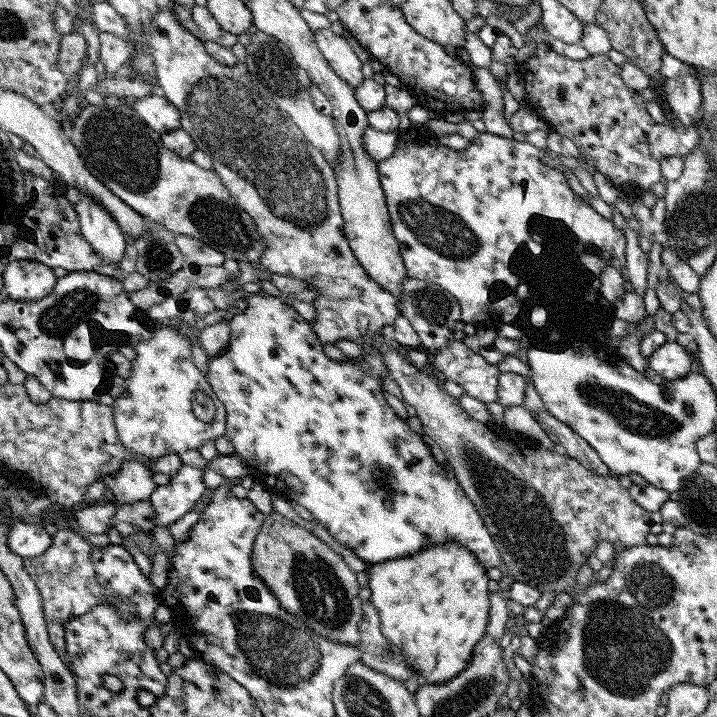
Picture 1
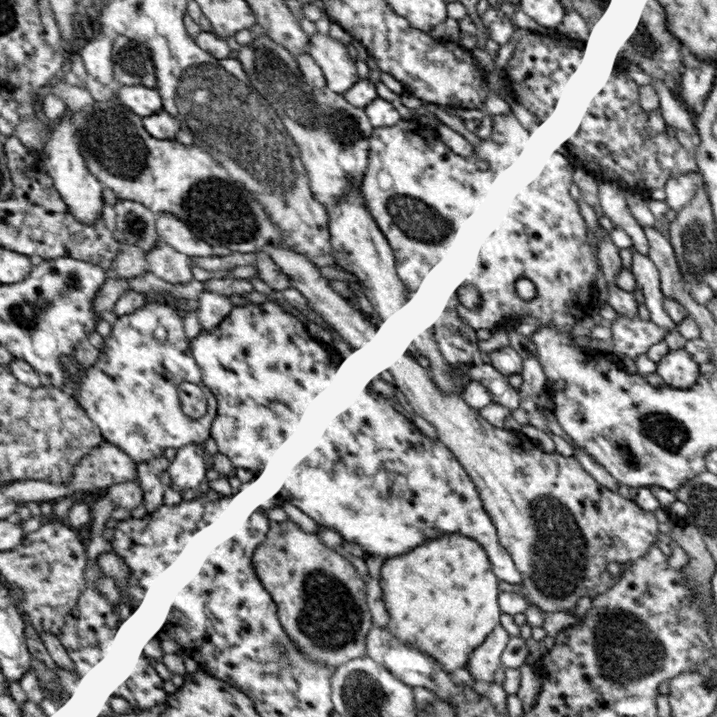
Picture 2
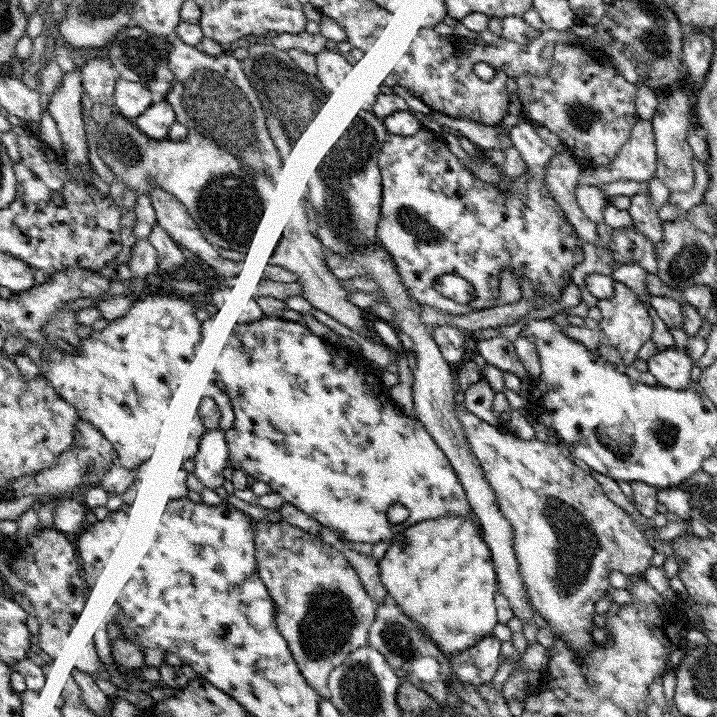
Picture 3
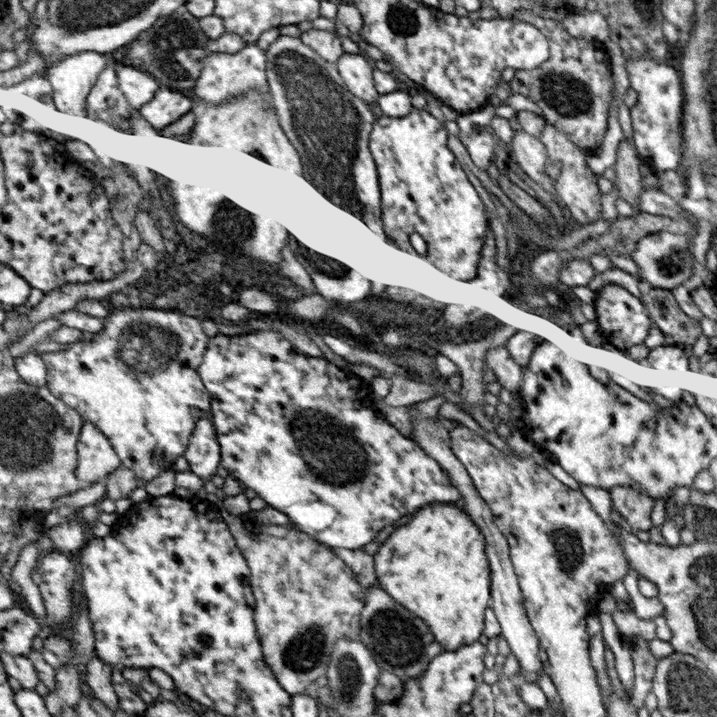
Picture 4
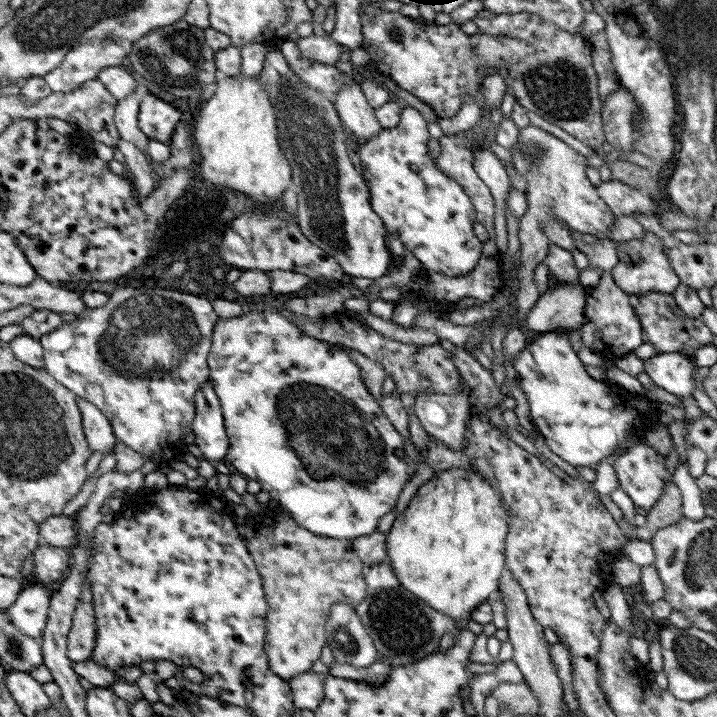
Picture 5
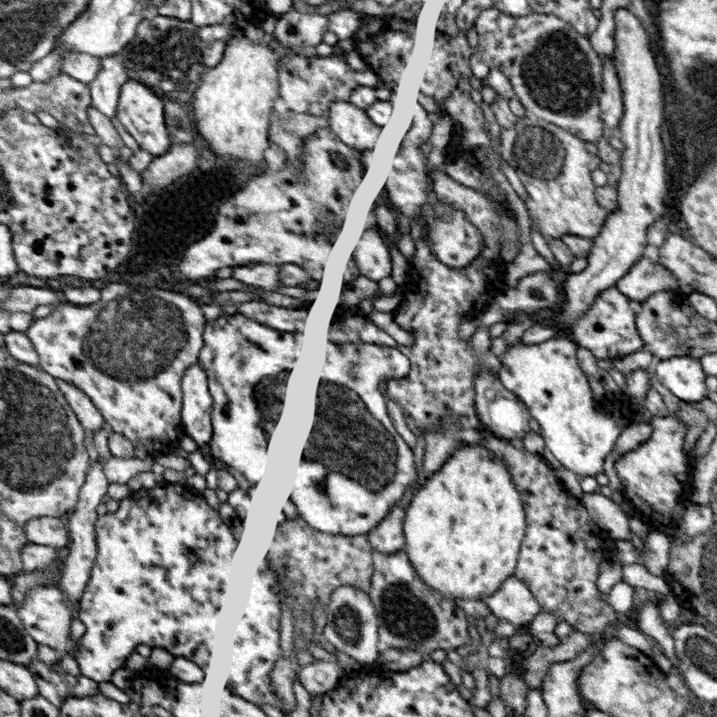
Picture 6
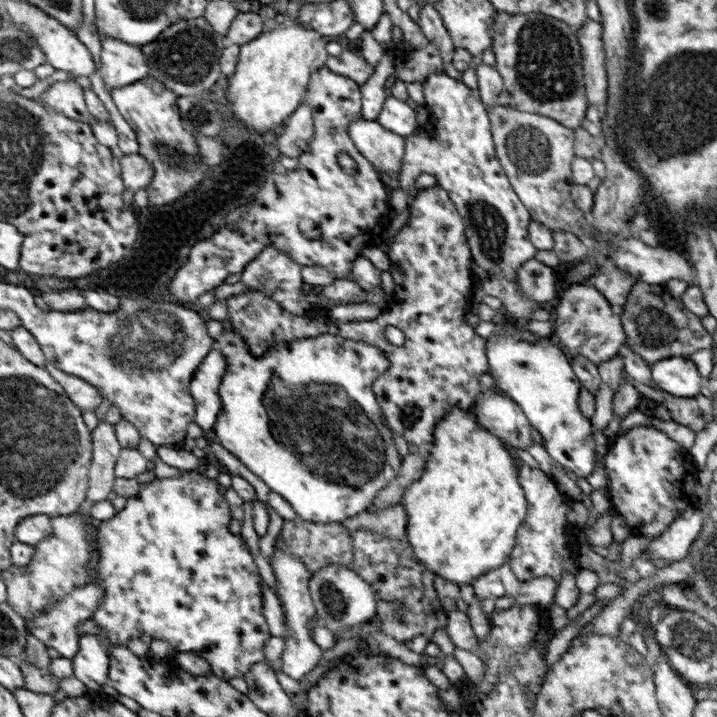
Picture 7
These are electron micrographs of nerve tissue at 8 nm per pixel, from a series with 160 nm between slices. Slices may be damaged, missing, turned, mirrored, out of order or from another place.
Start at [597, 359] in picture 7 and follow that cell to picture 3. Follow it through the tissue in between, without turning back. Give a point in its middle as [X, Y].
[624, 322]

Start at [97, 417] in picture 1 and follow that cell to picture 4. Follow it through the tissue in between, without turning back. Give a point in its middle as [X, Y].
[20, 441]

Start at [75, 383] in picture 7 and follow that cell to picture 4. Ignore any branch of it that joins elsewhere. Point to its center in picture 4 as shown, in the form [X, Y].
[98, 459]

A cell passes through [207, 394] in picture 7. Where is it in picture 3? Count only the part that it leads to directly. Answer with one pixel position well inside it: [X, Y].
[209, 465]

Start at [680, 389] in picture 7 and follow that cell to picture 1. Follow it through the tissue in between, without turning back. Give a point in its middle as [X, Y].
[668, 361]

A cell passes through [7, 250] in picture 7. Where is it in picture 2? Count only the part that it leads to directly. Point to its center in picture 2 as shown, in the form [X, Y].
[8, 267]

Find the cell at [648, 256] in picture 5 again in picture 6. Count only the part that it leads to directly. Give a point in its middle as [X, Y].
[648, 276]

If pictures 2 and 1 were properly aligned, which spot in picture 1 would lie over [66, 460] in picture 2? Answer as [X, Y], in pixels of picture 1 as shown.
[72, 465]

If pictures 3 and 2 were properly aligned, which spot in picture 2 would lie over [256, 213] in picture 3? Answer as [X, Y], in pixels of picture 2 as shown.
[253, 209]

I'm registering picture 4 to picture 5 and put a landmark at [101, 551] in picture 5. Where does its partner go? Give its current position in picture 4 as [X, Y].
[98, 559]

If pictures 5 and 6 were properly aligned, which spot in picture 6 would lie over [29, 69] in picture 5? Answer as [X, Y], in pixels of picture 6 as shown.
[18, 65]

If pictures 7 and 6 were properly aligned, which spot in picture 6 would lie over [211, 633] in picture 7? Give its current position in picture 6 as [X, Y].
[203, 630]

